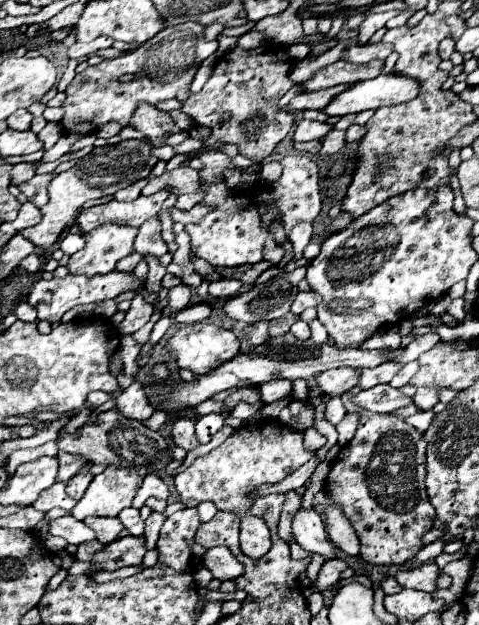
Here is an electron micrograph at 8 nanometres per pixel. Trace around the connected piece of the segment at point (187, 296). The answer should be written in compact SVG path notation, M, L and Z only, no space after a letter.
M176 285L168 289L168 305L162 309L162 315L174 315L180 309L188 307L192 301L192 289L188 285Z

